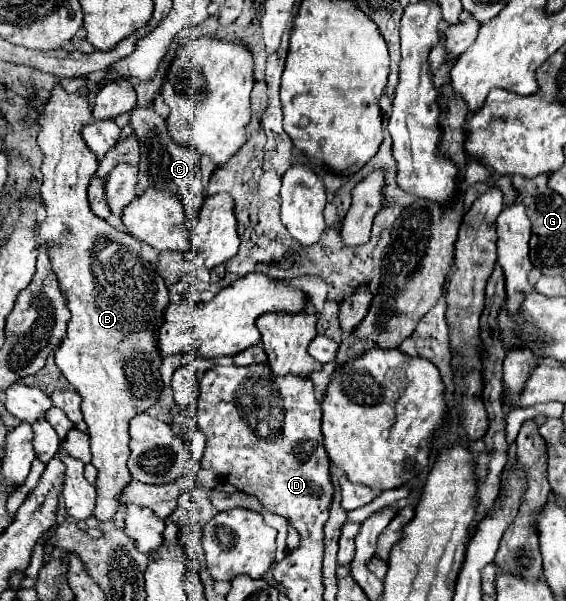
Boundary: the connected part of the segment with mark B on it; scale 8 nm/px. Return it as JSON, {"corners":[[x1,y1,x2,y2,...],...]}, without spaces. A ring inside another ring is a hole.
{"corners":[[60,83,54,85,52,97,44,107,44,115,40,119,40,135,38,145,44,153,42,173,44,183,40,195,46,203,46,221,40,225,38,237,40,243,50,245,50,261,52,269,58,275,60,287,68,297,68,309,72,319,68,321,68,333,56,351,56,365,62,375,70,381,70,385,82,397,82,413,84,421,90,429,90,447,92,447,92,465,98,469,96,489,98,501,94,509,94,517,98,521,112,521,116,511,120,509,122,493,130,485,132,475,128,471,130,457,130,433,128,423,134,415,148,411,158,403,164,383,160,379,160,355,156,349,156,329,162,321,162,311,168,305,168,289,162,277,154,271,152,263,146,261,140,253,140,241,128,233,118,231,108,221,96,217,90,211,86,189,88,183,98,169,98,157,88,149,86,141,82,141,82,127,92,119,92,109,88,103,88,87,82,85,78,91,68,93]]}

